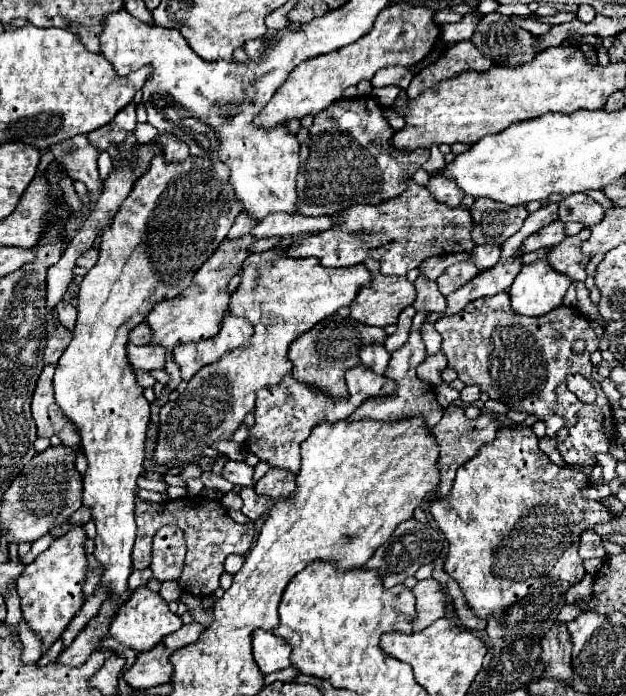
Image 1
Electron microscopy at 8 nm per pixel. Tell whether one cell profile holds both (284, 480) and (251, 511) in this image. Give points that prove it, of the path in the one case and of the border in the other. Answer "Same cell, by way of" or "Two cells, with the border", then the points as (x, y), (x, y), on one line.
Two cells, with the border (254, 487), (257, 493), (268, 495), (270, 498), (272, 498), (273, 501)

